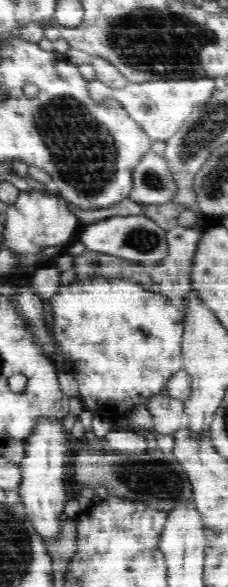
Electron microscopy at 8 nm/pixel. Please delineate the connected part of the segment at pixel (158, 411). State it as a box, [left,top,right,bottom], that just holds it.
[146,395,188,434]

